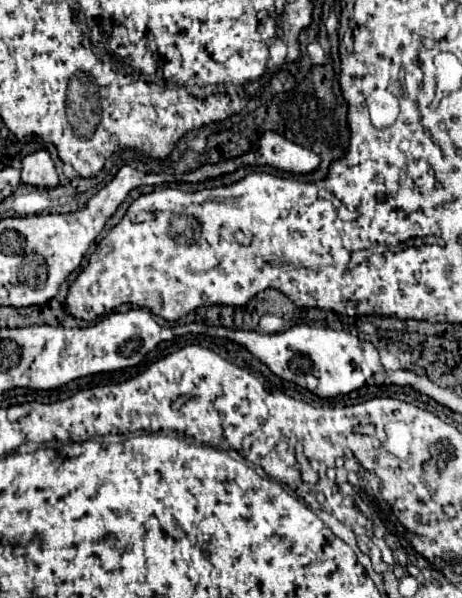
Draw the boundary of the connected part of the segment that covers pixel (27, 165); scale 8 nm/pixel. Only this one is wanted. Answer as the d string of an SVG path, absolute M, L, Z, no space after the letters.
M47 148L27 154L21 160L21 182L29 186L43 186L43 188L51 188L59 184L59 178Z

